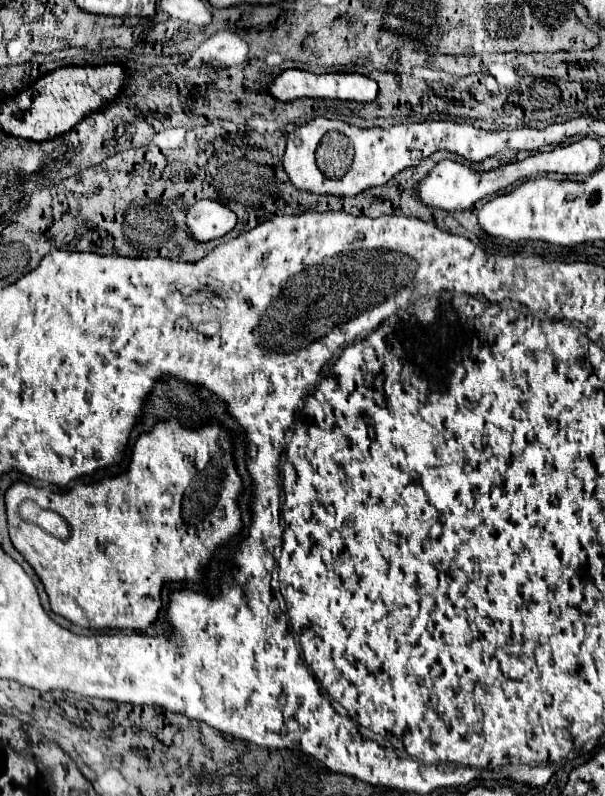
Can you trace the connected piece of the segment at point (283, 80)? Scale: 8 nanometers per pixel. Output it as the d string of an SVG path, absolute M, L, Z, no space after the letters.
M300 69L284 71L276 77L276 81L268 89L280 101L292 101L298 97L322 97L322 99L342 99L342 101L360 101L370 103L378 97L378 83L360 73L324 73L314 75Z

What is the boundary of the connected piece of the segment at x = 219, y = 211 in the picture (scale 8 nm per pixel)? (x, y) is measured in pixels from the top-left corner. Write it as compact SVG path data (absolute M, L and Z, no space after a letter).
M202 199L192 205L186 217L188 231L196 241L220 239L236 227L236 221L238 217L234 211L212 199Z

